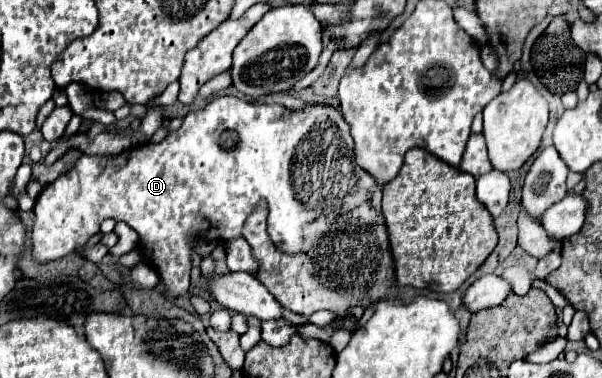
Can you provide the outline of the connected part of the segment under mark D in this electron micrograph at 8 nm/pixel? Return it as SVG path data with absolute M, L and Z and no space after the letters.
M234 96L214 98L204 108L190 110L182 126L170 132L160 144L148 142L136 148L132 146L114 156L82 154L68 172L44 186L34 208L36 222L32 230L32 256L36 262L62 258L84 246L91 236L100 231L100 225L106 218L124 220L138 232L144 258L156 266L168 292L172 296L182 296L188 290L192 268L192 248L188 240L196 236L226 242L242 236L244 220L250 216L260 198L266 198L270 208L268 234L274 246L288 254L302 252L302 226L322 214L326 202L332 204L332 212L336 214L366 202L370 198L370 188L374 188L376 182L356 164L352 148L350 126L344 122L340 110L332 106L308 104L306 110L298 112L278 104L258 106Z

